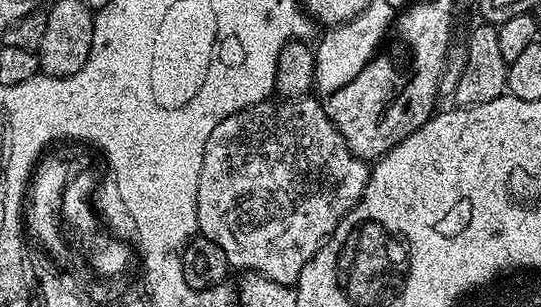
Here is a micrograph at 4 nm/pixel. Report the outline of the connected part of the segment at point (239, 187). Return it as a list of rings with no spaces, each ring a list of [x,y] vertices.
[[[313,96],[256,102],[227,116],[207,136],[197,185],[197,228],[226,253],[230,267],[263,274],[292,287],[315,252],[363,196],[370,167],[347,148],[343,136]]]

